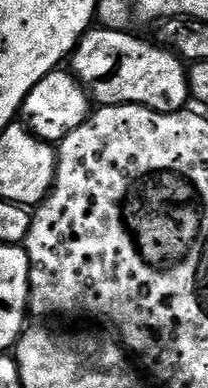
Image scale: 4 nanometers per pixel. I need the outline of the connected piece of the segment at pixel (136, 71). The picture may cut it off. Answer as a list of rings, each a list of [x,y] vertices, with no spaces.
[[[103,26],[90,30],[71,56],[72,74],[81,80],[98,104],[106,107],[134,103],[156,111],[182,110],[191,99],[191,75],[186,60],[156,42],[148,43],[127,32]]]

